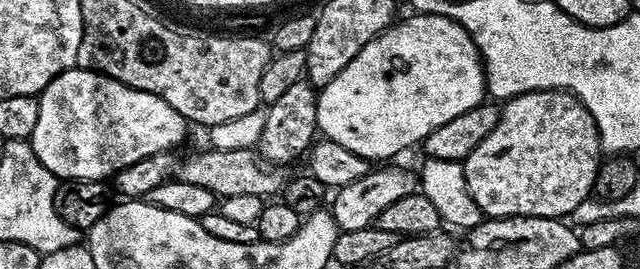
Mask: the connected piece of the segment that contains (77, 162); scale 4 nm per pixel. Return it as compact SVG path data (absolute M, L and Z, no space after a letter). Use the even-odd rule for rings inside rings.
M79 66L58 74L58 78L51 80L39 93L38 99L38 122L34 125L30 143L42 166L61 181L107 181L140 159L150 158L160 152L171 153L183 142L184 135L190 129L189 121L158 94L131 88L105 76L103 72L91 72Z

